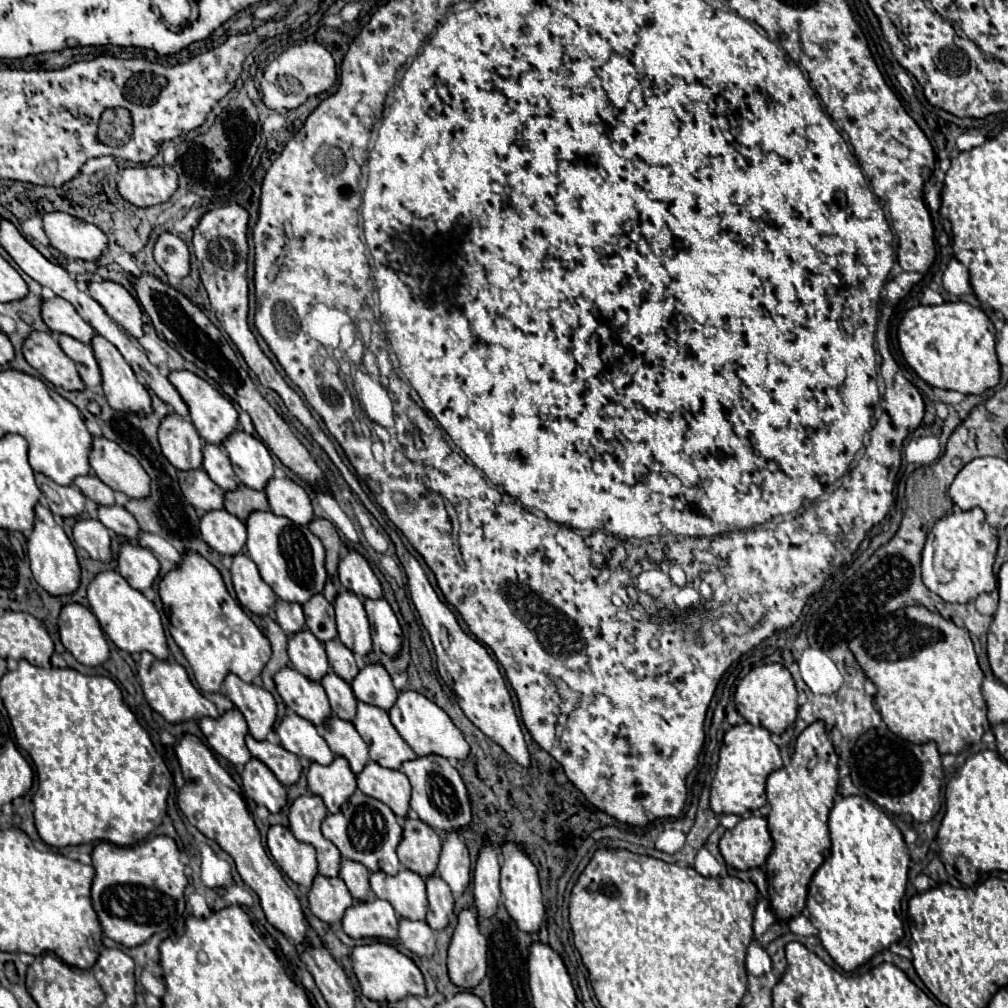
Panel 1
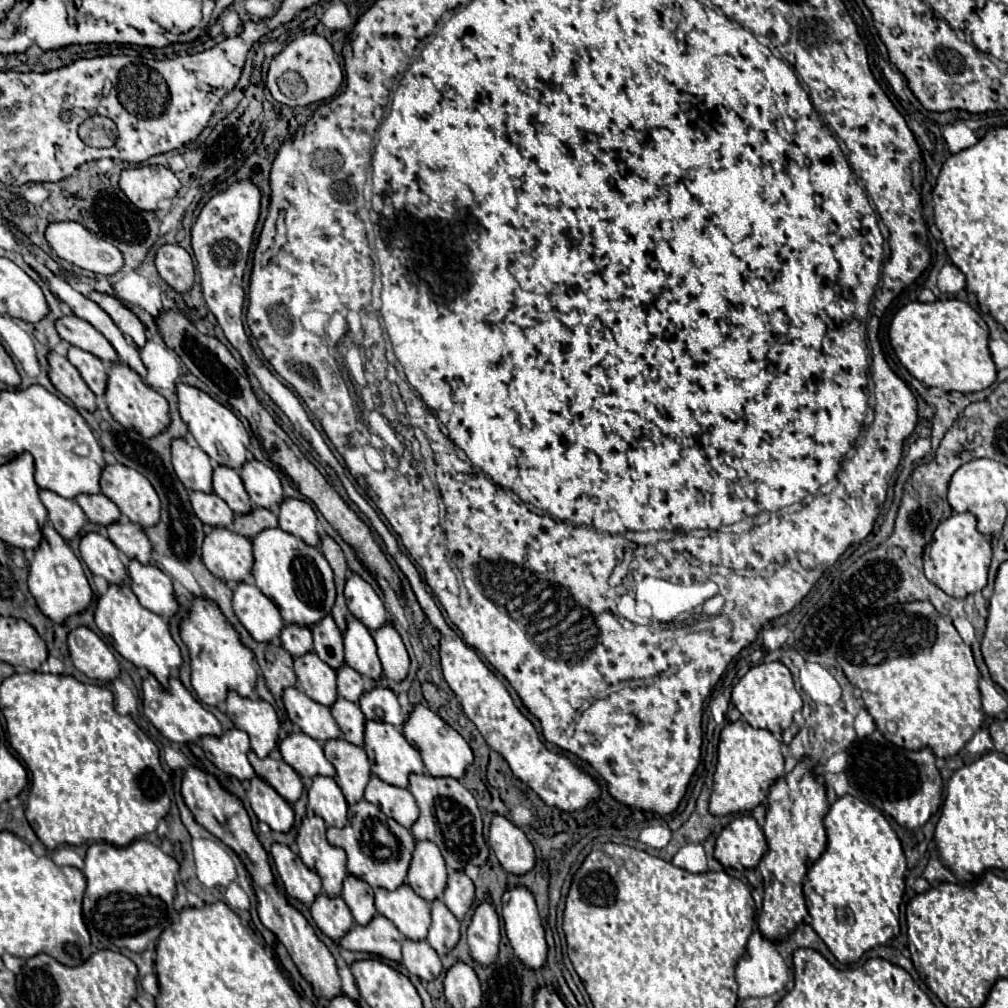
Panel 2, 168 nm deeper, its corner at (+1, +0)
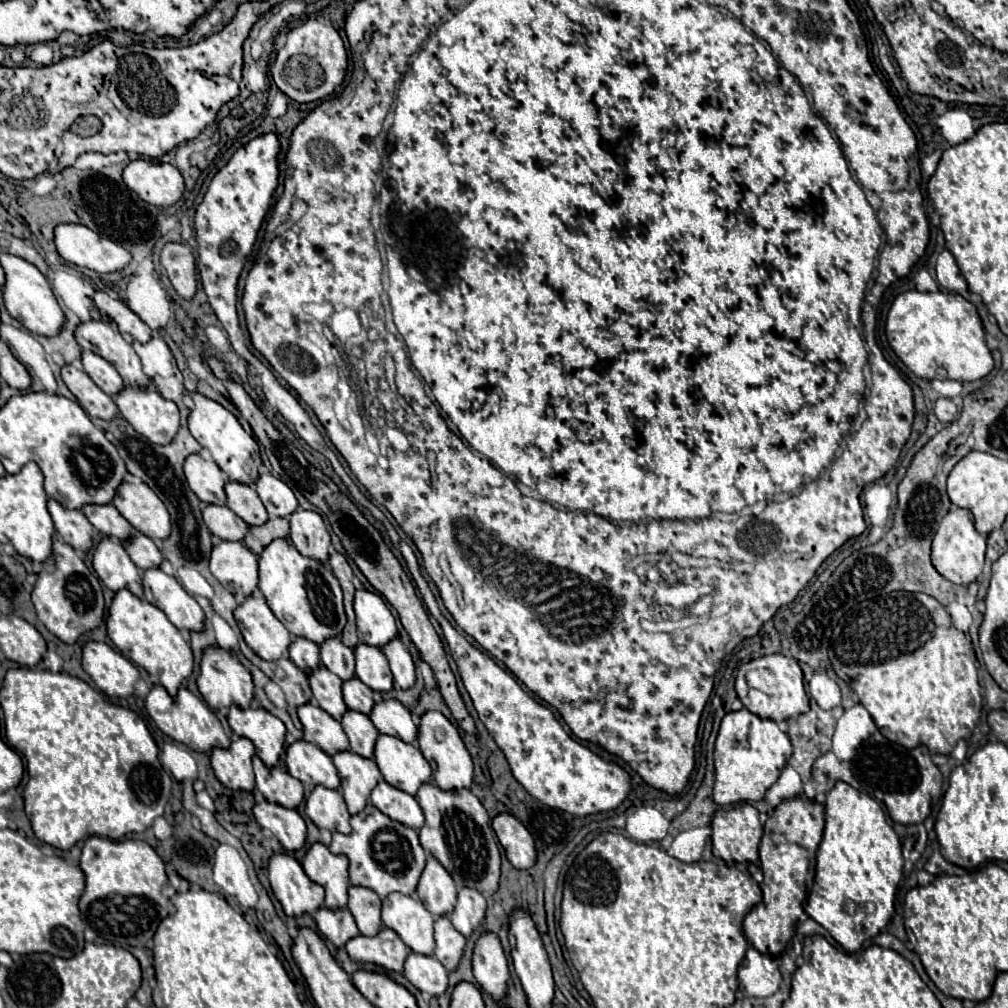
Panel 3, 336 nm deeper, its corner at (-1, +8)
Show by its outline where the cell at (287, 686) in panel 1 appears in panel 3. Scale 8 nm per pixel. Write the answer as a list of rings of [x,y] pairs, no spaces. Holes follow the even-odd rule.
[[[304,704],[298,708],[300,722],[304,726],[306,736],[318,744],[328,756],[334,756],[334,752],[344,752],[350,750],[348,738],[340,726],[338,720],[328,716],[320,706],[316,704]]]

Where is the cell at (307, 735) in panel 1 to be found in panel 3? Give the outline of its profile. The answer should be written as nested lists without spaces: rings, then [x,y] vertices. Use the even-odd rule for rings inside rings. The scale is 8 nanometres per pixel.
[[[298,740],[286,750],[288,774],[298,778],[304,786],[324,786],[330,790],[340,788],[340,778],[332,758],[324,754],[318,746]]]

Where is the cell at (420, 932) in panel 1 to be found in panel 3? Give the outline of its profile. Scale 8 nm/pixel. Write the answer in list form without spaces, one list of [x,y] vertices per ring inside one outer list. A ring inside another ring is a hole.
[[[412,952],[404,964],[404,976],[414,988],[428,992],[430,996],[442,996],[448,990],[446,968],[434,956],[420,956]]]

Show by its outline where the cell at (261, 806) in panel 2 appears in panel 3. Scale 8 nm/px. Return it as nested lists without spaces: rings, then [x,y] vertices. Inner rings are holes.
[[[266,800],[254,806],[254,818],[260,828],[270,830],[286,852],[296,852],[306,842],[306,824],[296,810],[270,804]]]

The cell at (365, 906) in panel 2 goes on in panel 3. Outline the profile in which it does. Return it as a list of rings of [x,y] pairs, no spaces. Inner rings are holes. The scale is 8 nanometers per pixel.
[[[350,886],[348,910],[352,912],[362,936],[376,936],[380,932],[382,928],[380,908],[382,908],[382,902],[376,892],[362,886]]]

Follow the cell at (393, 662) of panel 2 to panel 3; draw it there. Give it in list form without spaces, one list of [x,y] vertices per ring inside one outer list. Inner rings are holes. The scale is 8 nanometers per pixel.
[[[400,638],[388,642],[384,646],[384,654],[390,662],[390,670],[394,674],[394,682],[398,688],[408,690],[414,686],[416,682],[416,666],[412,662],[410,652],[404,648],[404,644],[400,642]]]

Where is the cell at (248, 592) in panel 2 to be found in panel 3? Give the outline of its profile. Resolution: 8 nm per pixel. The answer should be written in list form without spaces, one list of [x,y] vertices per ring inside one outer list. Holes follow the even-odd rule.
[[[260,592],[248,596],[246,602],[236,608],[234,616],[246,644],[262,660],[280,660],[288,652],[292,636],[290,632],[286,632],[284,624],[272,614]]]

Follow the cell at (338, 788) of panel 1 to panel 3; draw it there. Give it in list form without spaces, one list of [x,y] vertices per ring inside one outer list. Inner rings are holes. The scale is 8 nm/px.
[[[316,786],[306,800],[306,814],[320,830],[350,834],[350,814],[338,790]]]

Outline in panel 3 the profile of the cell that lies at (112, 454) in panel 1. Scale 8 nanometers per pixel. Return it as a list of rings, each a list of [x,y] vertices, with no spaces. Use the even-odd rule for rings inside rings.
[[[124,482],[114,498],[114,506],[136,532],[152,540],[166,540],[166,536],[170,536],[170,514],[146,484]]]

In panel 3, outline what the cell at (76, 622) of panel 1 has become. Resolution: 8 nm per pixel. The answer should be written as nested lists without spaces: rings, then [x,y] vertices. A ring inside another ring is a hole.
[[[88,642],[84,646],[82,666],[106,696],[130,698],[136,694],[134,686],[140,680],[138,668],[110,646]]]

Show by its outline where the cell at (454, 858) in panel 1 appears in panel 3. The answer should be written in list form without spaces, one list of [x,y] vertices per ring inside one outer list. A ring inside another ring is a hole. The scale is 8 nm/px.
[[[460,888],[456,908],[450,914],[454,928],[458,928],[458,932],[462,932],[464,938],[470,938],[470,934],[482,924],[484,916],[486,916],[484,896],[472,888]]]

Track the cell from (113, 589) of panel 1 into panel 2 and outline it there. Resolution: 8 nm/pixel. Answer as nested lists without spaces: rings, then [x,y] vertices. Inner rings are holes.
[[[110,584],[108,590],[104,594],[100,594],[96,600],[94,618],[96,618],[96,626],[100,628],[100,632],[106,638],[110,638],[112,646],[122,654],[122,658],[130,660],[138,668],[144,666],[150,674],[154,674],[158,678],[158,682],[162,686],[168,686],[168,678],[182,664],[180,648],[176,646],[176,642],[170,636],[168,622],[162,616],[144,608],[138,602],[138,598],[134,596],[134,592],[130,590],[130,586]]]

